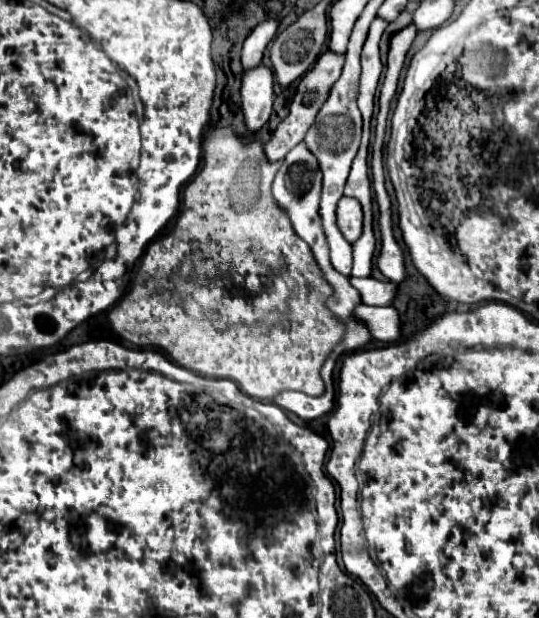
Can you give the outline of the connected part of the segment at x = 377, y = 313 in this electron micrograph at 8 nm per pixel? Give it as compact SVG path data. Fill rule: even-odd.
M362 304L356 308L356 316L362 318L366 326L370 326L372 336L380 342L398 342L402 336L398 310L392 306L376 308L376 306Z

